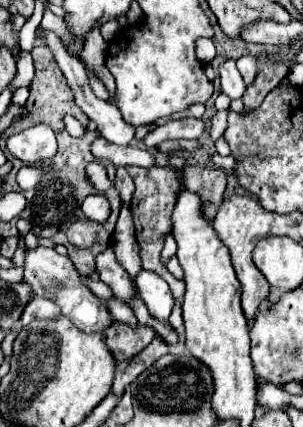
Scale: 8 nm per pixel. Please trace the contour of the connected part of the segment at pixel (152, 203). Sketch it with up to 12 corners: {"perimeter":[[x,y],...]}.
{"perimeter":[[126,167],[142,267],[160,273],[176,299],[184,283],[160,259],[176,191],[170,167]]}

